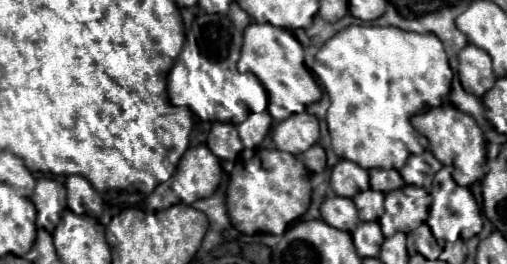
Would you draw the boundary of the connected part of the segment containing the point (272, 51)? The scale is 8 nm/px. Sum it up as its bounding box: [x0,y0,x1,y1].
[238,23,322,121]

